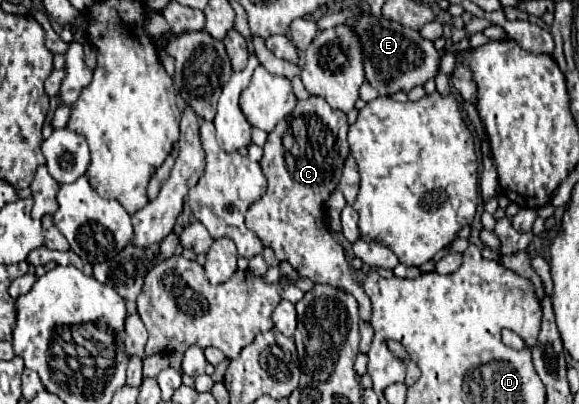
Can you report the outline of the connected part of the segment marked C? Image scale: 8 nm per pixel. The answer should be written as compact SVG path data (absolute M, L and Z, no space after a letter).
M318 96L298 100L292 114L278 122L268 134L264 156L260 160L262 172L268 180L268 190L260 200L250 204L246 226L264 246L274 250L278 262L288 262L300 276L306 276L316 284L330 284L350 292L358 302L361 320L368 322L370 298L354 282L344 250L334 240L324 220L324 204L336 190L346 156L350 156L346 134L348 122L344 112L332 110L330 104Z

